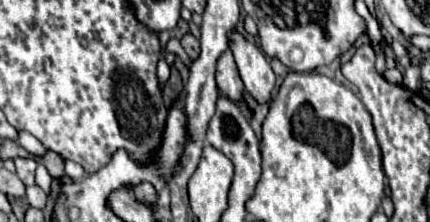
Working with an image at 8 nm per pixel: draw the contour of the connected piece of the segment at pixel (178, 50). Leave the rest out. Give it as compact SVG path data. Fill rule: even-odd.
M170 39L167 43L167 51L168 45L170 45L169 52L176 54L182 60L182 62L189 68L191 66L192 61L185 53L180 41L178 39Z

